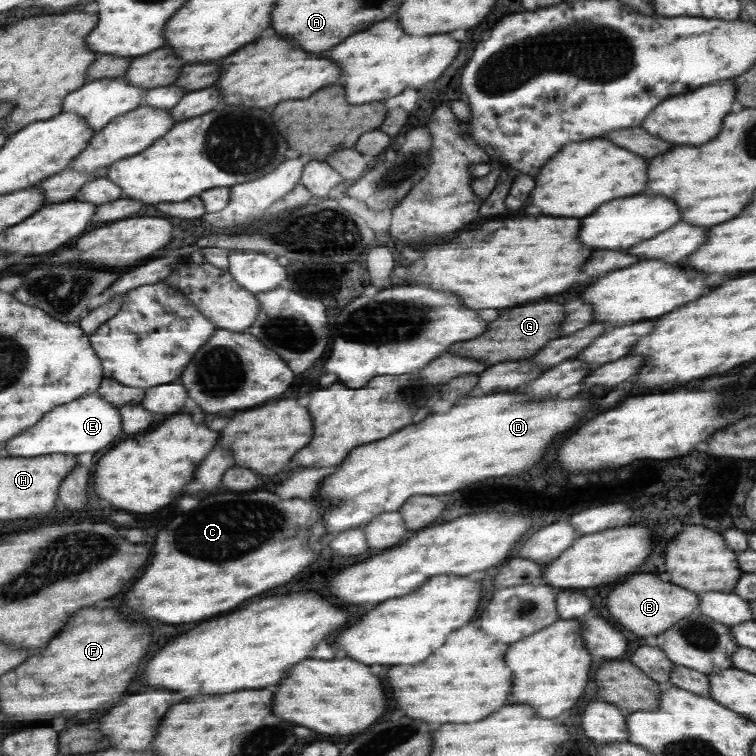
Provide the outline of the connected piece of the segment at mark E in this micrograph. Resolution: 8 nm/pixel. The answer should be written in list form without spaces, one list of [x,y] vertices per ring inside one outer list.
[[[90,393],[66,406],[57,406],[38,421],[38,426],[24,430],[18,438],[6,442],[8,456],[22,456],[34,458],[49,454],[84,454],[84,452],[98,452],[114,442],[120,436],[120,414],[118,408],[110,402],[102,400],[101,395]]]

